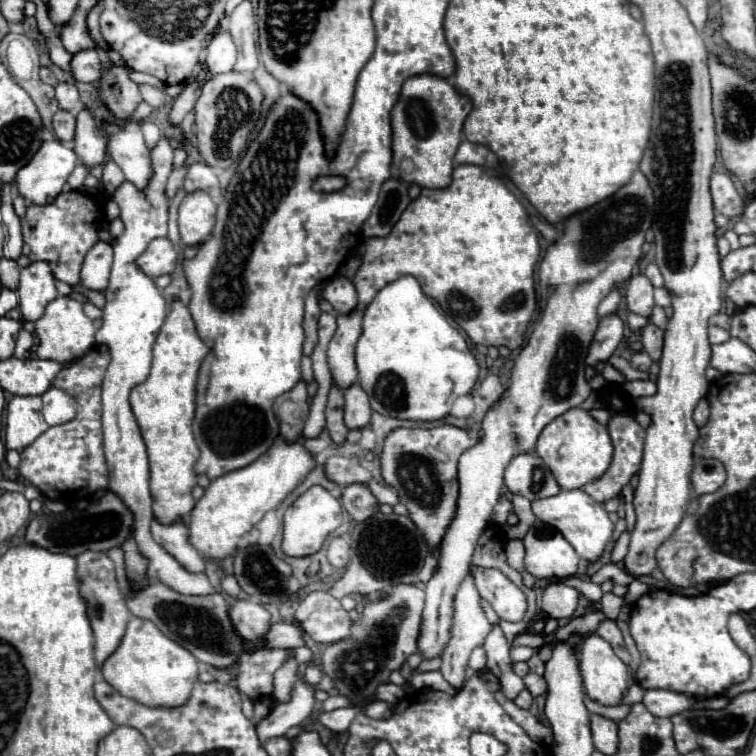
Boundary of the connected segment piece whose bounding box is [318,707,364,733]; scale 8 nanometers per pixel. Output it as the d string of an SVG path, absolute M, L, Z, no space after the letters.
M358 707L334 709L334 711L328 711L328 713L322 713L318 721L320 721L324 727L328 727L330 731L334 731L334 733L344 733L344 731L350 727L352 719L354 719L360 711L364 711L364 709L358 709Z

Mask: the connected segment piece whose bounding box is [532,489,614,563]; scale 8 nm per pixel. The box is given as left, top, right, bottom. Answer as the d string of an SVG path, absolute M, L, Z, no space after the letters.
M562 489L554 497L536 499L536 501L532 501L532 511L540 521L544 521L548 525L558 525L556 529L570 541L570 545L576 549L576 553L590 563L594 563L602 557L604 547L608 545L612 531L614 531L614 523L608 517L608 513L602 509L602 505L596 503L582 489L576 489L576 491L564 491Z

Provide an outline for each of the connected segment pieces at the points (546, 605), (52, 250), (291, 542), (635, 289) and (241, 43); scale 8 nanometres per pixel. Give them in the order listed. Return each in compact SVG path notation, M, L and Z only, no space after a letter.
M562 581L550 583L542 593L542 611L552 619L570 619L578 607L578 591Z
M84 191L60 193L48 205L30 203L22 219L24 243L30 247L30 261L46 261L56 279L76 285L80 281L80 267L84 255L98 243L98 221L102 217L100 201Z
M320 485L310 487L306 493L302 493L284 513L284 541L282 541L282 551L290 557L304 557L316 553L324 539L342 523L342 503L330 495Z
M636 273L628 279L626 305L628 305L628 311L638 313L642 317L650 317L654 309L654 287L646 275Z
M250 1L240 3L230 15L230 35L238 47L238 61L234 65L234 71L252 73L258 67L258 55L256 55L258 27L256 27L256 13Z

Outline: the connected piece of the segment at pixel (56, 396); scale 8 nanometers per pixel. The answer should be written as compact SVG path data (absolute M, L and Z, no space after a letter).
M50 387L42 395L42 401L44 401L42 413L44 413L44 419L48 425L66 423L76 415L76 401L72 399L72 395L68 395L56 387Z

